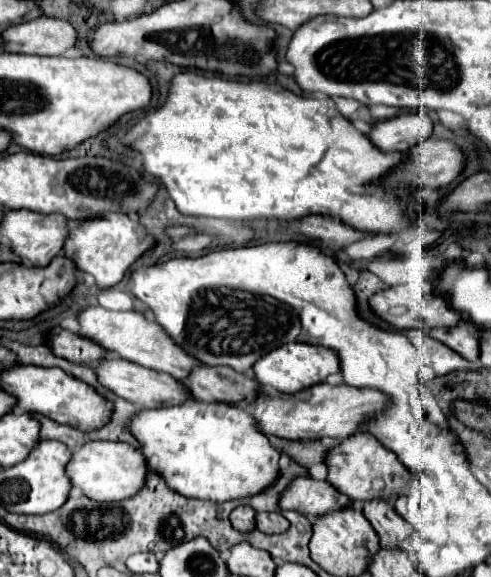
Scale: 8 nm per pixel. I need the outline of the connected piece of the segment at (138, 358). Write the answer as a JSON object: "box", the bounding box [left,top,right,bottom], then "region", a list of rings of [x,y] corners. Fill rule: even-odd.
{"box":[77,304,199,380],"region":[[[89,304],[79,312],[77,322],[81,328],[79,334],[97,342],[107,352],[113,352],[123,360],[131,360],[131,362],[147,366],[151,370],[171,374],[177,380],[185,378],[187,370],[191,370],[191,366],[199,364],[195,358],[191,358],[189,354],[179,350],[179,346],[175,346],[175,342],[171,342],[171,338],[163,332],[161,326],[157,326],[157,322],[153,322],[149,316],[145,316],[141,312],[113,312],[99,304]]]}

